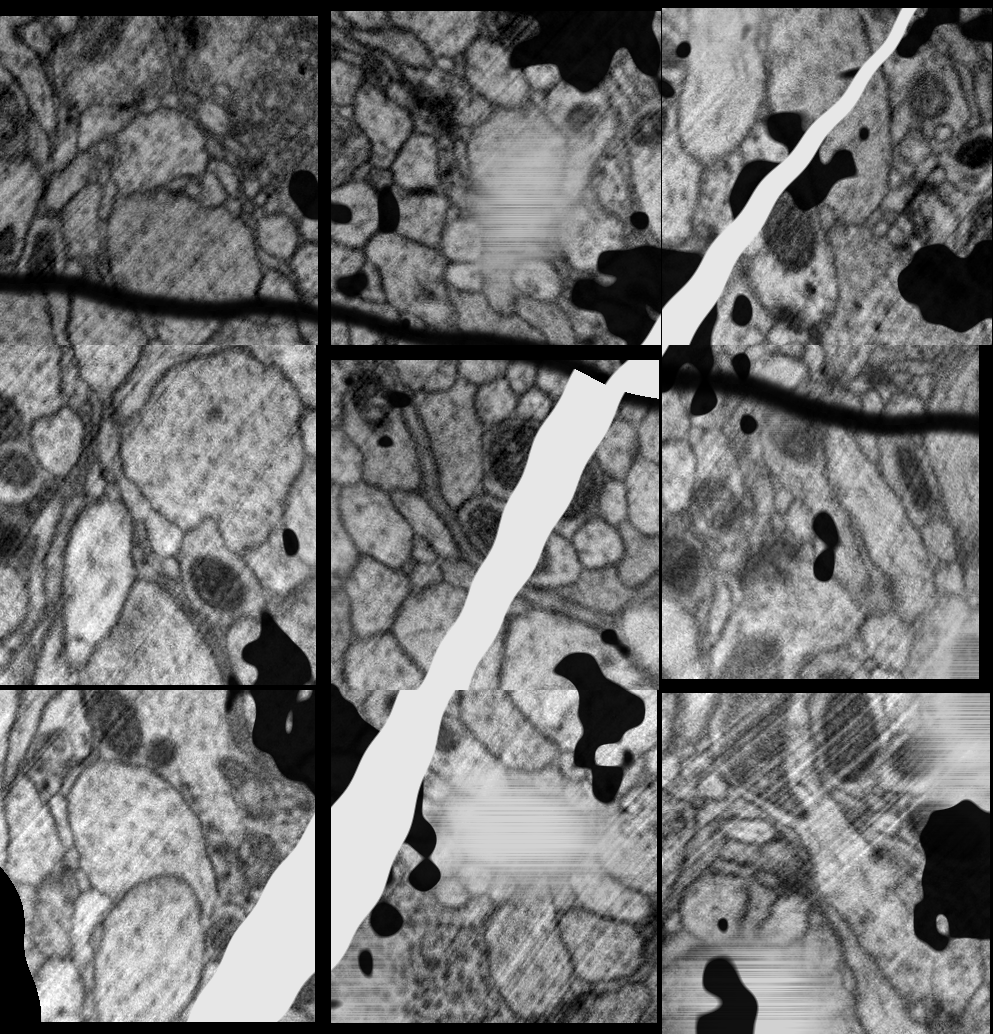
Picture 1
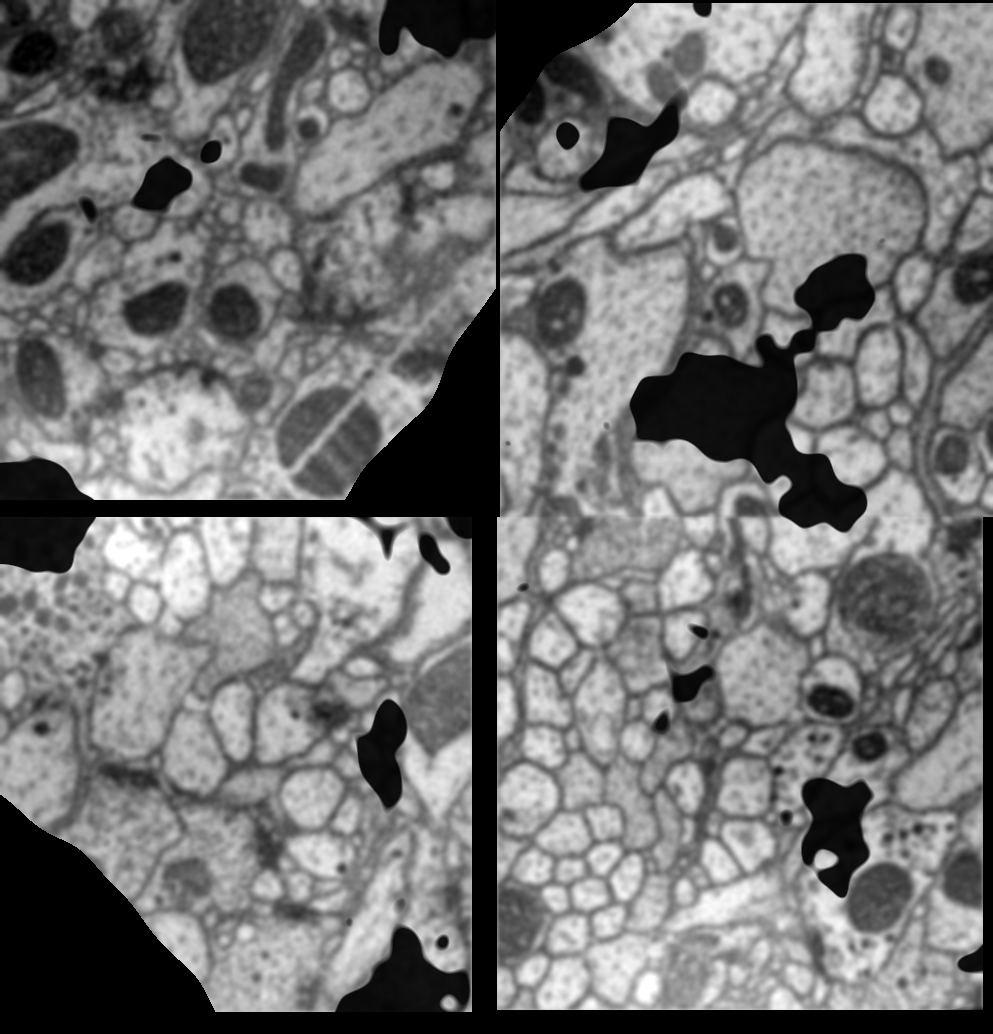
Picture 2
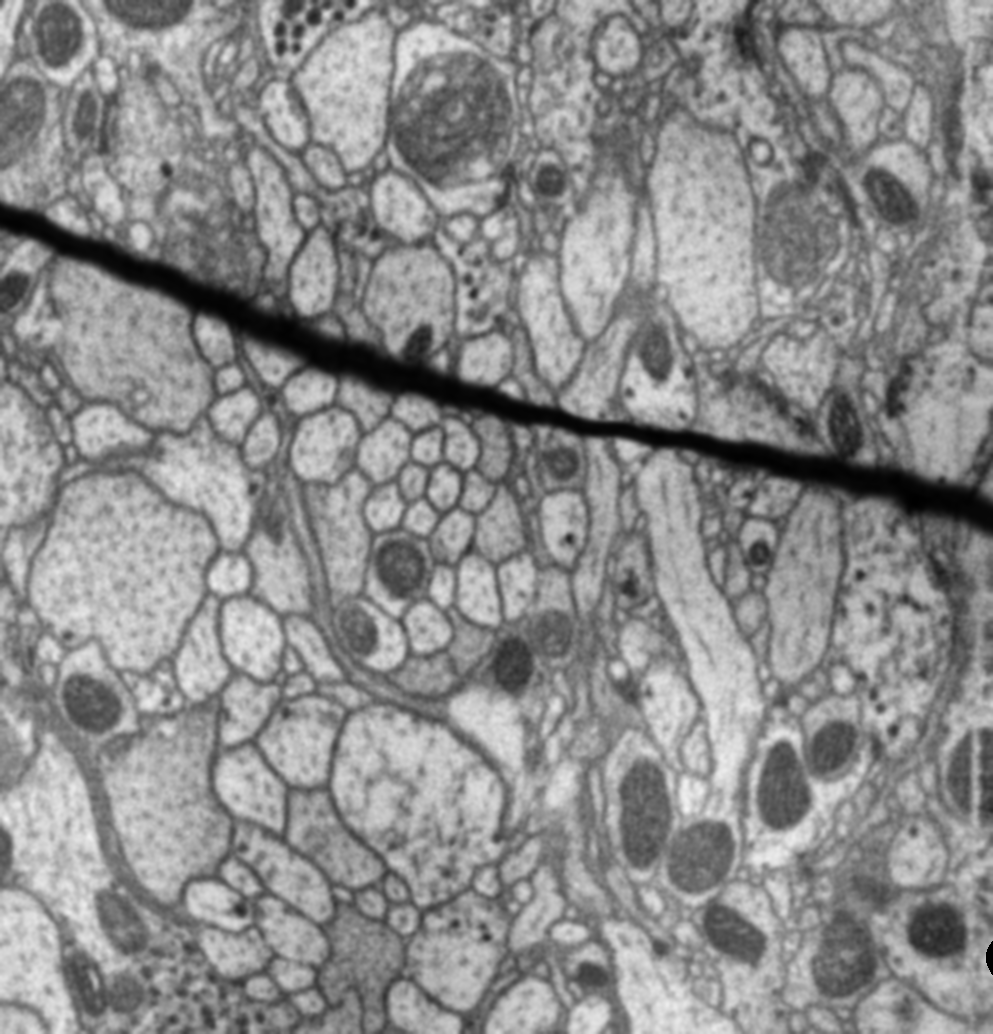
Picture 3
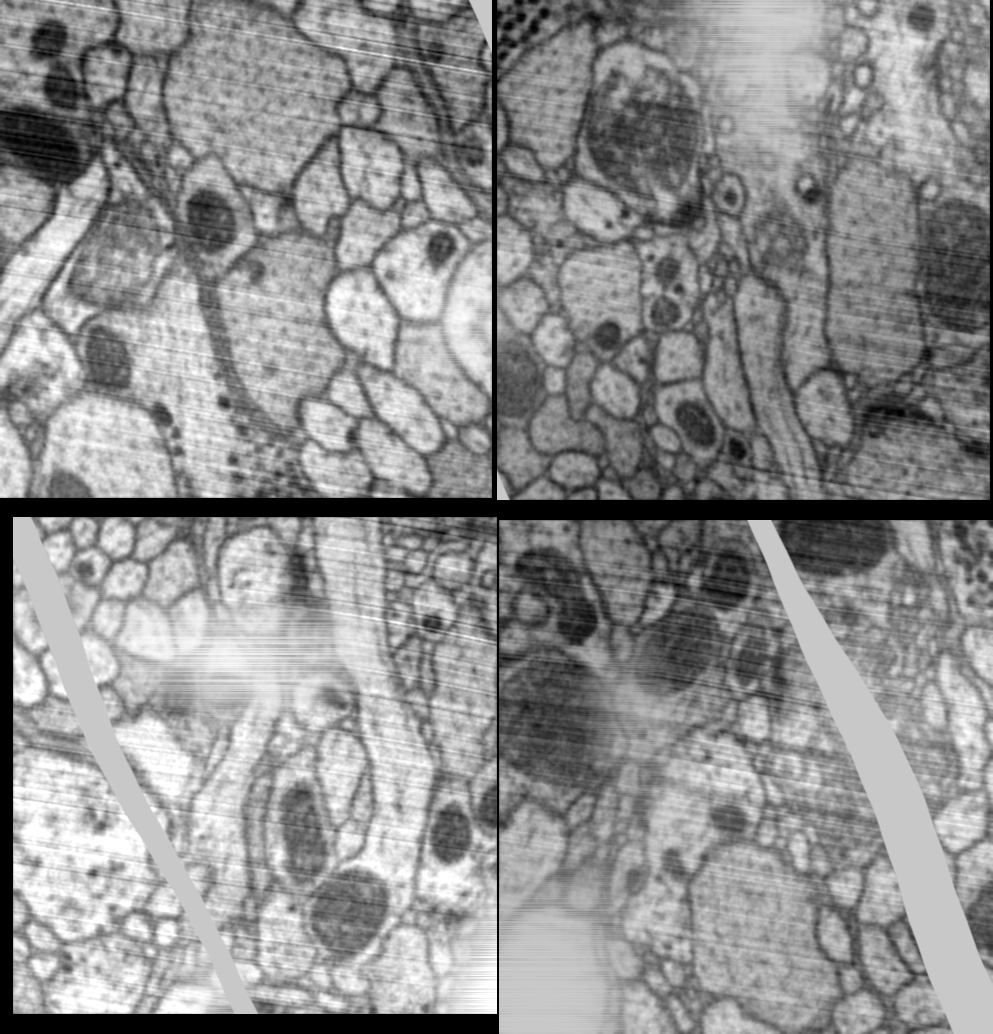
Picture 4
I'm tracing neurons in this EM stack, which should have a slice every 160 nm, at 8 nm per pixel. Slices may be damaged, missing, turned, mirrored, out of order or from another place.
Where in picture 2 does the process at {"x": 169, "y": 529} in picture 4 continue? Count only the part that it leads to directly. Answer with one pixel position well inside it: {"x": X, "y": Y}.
{"x": 607, "y": 924}

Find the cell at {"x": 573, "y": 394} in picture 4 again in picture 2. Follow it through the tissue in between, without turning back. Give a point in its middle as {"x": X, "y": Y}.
{"x": 674, "y": 745}

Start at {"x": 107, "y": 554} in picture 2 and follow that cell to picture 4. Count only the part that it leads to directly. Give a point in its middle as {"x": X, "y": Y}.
{"x": 342, "y": 480}

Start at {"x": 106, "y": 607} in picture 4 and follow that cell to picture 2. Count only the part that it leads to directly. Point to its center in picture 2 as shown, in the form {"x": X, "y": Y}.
{"x": 529, "y": 974}

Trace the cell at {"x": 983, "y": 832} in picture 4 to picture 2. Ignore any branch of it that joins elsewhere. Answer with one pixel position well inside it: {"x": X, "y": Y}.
{"x": 595, "y": 616}

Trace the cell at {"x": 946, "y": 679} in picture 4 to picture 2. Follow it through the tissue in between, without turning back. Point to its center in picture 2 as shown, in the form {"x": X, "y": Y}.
{"x": 686, "y": 583}

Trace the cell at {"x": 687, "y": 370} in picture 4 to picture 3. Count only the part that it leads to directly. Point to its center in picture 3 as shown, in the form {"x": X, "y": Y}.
{"x": 482, "y": 364}

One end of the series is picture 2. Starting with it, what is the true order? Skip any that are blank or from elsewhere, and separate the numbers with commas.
2, 1, 3, 4

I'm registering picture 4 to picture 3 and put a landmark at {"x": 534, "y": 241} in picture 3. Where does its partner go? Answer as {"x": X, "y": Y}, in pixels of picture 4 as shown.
{"x": 711, "y": 255}

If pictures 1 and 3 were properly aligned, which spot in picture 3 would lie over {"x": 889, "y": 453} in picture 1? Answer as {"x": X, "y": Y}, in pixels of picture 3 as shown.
{"x": 733, "y": 583}

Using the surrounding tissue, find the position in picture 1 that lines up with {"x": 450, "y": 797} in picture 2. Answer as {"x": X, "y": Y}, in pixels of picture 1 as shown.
{"x": 823, "y": 808}

